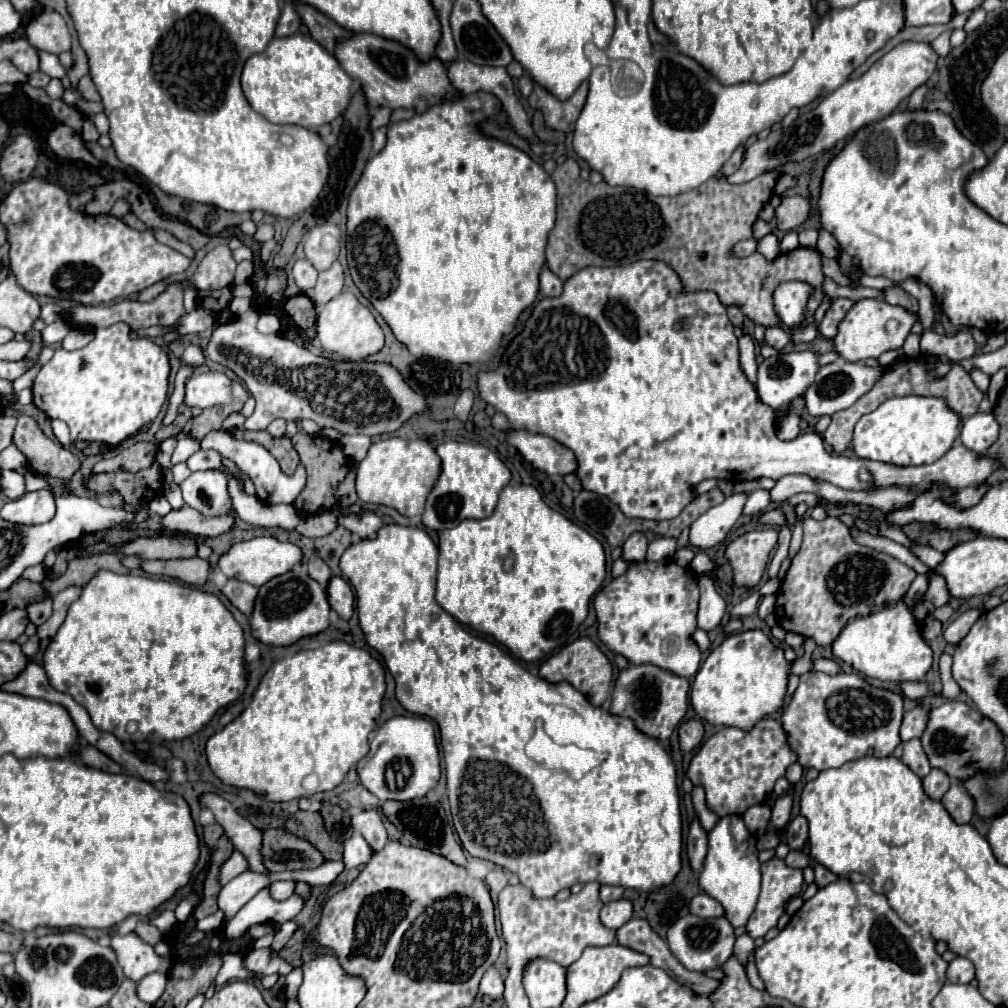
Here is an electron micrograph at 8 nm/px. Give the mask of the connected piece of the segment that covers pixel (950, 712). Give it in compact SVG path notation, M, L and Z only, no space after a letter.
M957 700L945 702L943 706L929 712L929 724L921 736L921 742L931 766L943 770L949 774L949 778L955 778L959 782L969 780L979 772L995 774L1001 770L1005 760L1003 734L997 724L985 718L975 706Z

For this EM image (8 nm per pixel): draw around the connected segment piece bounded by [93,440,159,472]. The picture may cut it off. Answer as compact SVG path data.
M153 440L151 442L135 442L133 446L121 450L115 458L97 462L93 472L111 472L111 470L117 470L117 468L137 472L137 470L149 468L153 464L157 452L159 452L159 444L153 442Z

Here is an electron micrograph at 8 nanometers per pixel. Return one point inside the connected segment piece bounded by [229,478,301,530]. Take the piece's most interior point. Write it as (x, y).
(250, 509)

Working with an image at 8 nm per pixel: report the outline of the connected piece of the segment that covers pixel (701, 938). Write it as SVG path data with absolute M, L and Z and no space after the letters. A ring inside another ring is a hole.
M687 914L669 926L667 944L673 956L685 968L705 972L709 968L719 968L733 954L735 934L733 934L733 926L725 918L699 918L695 914Z

